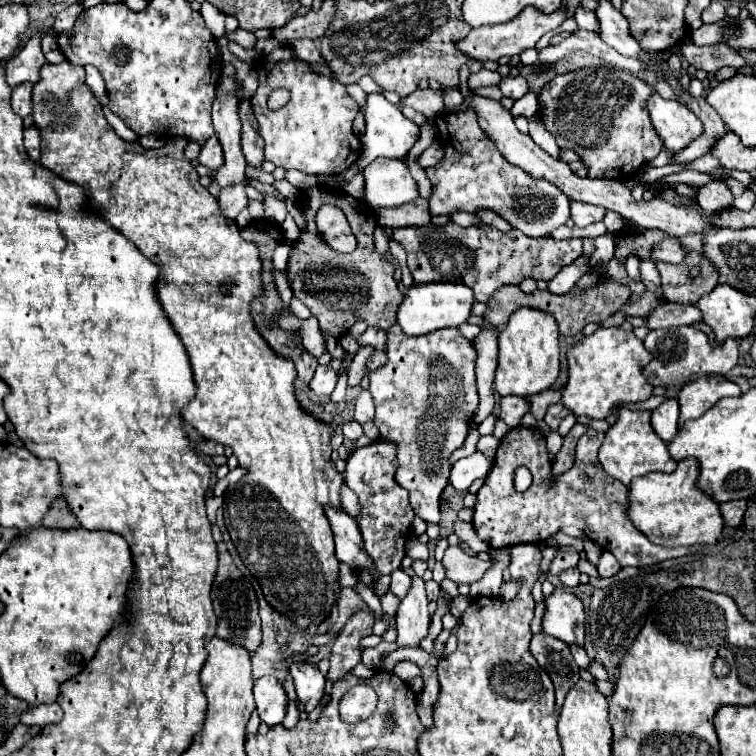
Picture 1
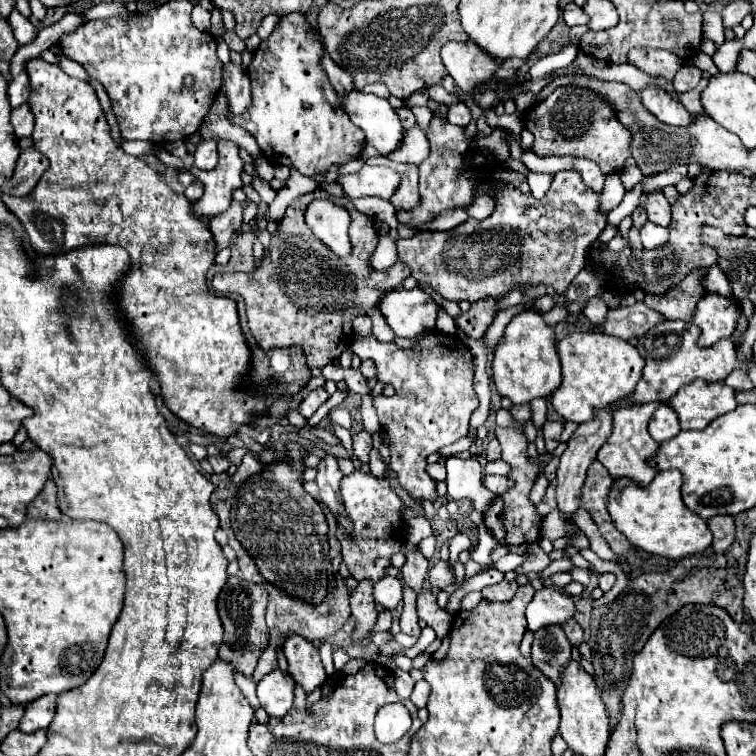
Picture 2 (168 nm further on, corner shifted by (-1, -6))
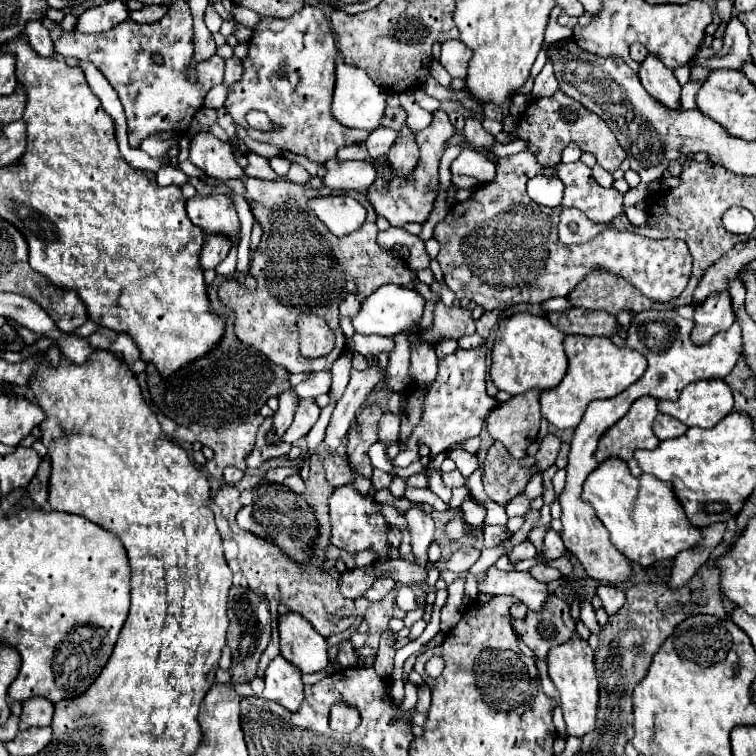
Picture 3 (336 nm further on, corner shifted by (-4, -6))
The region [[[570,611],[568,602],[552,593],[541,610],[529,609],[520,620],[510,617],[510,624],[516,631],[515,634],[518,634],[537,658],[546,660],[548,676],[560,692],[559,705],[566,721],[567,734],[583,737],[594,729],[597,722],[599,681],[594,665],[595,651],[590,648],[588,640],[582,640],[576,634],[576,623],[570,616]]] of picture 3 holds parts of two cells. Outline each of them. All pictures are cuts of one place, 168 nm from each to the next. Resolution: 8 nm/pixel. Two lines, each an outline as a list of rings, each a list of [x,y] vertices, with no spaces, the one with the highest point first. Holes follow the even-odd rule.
[[[552,593],[541,610],[529,609],[520,620],[510,617],[510,624],[537,658],[545,659],[553,646],[566,642],[574,634],[576,623],[570,611],[568,602]]]
[[[575,631],[569,640],[553,646],[545,658],[548,664],[548,676],[560,692],[559,705],[566,721],[567,734],[570,736],[585,736],[594,729],[597,722],[599,681],[594,665],[594,653],[588,640],[582,640]]]

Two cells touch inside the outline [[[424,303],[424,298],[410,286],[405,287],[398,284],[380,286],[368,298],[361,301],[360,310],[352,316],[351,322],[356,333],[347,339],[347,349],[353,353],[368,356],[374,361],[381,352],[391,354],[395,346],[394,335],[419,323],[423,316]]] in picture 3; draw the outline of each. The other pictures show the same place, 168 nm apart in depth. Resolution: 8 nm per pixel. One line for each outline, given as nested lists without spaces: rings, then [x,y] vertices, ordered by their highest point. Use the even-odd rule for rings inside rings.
[[[385,284],[361,301],[360,310],[352,316],[352,326],[359,334],[394,337],[395,334],[399,334],[399,332],[413,327],[415,323],[419,323],[423,316],[424,303],[424,298],[416,290],[411,289],[410,286]]]
[[[354,333],[354,336],[347,339],[346,346],[349,351],[368,356],[375,361],[381,352],[391,354],[395,343],[393,337],[390,336]]]

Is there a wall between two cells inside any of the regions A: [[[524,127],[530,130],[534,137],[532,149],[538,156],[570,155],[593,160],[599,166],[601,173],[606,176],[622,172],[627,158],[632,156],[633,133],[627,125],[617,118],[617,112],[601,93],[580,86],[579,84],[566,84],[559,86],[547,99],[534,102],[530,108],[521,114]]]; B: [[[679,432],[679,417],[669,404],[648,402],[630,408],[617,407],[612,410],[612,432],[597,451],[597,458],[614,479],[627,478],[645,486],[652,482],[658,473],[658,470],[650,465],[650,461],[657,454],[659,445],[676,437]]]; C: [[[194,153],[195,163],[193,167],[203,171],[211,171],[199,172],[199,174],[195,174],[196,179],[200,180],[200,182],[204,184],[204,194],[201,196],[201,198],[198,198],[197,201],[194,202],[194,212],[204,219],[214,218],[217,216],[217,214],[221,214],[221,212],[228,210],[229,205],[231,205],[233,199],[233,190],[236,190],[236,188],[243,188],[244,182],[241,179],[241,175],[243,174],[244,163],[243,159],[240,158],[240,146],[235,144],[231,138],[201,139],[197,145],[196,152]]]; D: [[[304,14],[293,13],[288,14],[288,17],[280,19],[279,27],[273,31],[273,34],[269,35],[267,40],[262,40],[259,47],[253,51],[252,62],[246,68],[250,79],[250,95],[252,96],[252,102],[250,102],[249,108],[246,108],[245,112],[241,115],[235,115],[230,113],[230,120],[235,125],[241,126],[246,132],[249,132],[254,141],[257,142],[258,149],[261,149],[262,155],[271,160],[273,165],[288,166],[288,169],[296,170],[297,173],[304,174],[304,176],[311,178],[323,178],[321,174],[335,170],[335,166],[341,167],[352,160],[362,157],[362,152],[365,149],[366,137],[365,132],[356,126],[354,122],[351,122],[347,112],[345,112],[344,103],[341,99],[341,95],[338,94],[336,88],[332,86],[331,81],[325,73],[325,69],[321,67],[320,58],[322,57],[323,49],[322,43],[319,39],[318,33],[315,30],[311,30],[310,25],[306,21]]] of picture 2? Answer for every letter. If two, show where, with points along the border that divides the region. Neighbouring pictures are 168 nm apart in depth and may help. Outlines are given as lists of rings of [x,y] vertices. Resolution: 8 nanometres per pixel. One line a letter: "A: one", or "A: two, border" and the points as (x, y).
A: one
B: two, border (660, 404), (654, 410), (647, 424), (648, 433), (659, 444)
C: two, border (217, 138), (217, 163), (215, 167), (209, 170)
D: one

